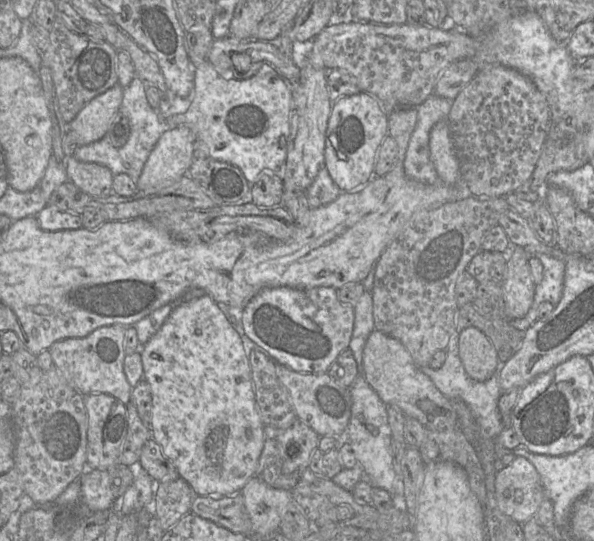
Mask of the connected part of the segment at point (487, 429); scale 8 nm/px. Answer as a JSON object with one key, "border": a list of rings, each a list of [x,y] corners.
{"border":[[[454,332],[445,349],[445,362],[439,369],[432,369],[429,366],[420,369],[444,396],[448,399],[460,399],[468,406],[483,438],[496,438],[504,428],[502,415],[498,410],[498,401],[502,395],[499,379],[504,363],[499,362],[494,374],[488,380],[475,381],[467,375],[459,358],[458,340],[459,334]]]}

